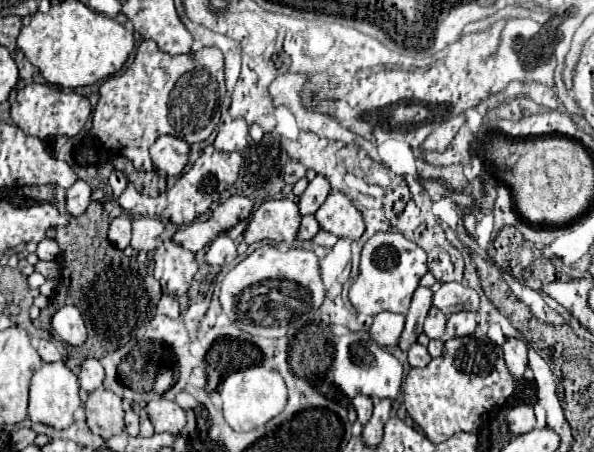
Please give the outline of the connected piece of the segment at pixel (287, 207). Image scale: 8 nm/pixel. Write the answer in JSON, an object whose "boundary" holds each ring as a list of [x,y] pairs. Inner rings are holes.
{"boundary":[[[266,200],[254,210],[252,222],[244,232],[244,242],[292,242],[298,234],[300,220],[302,214],[294,200]]]}

